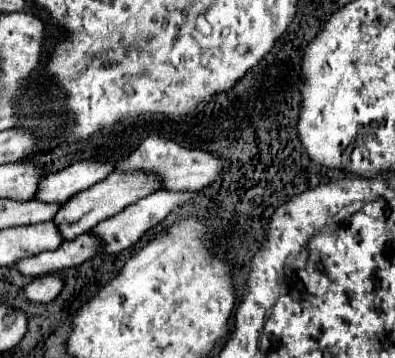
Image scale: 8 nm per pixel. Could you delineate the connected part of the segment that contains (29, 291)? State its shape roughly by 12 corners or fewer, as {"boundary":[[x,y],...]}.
{"boundary":[[39,276],[23,288],[33,304],[47,304],[61,292],[63,280]]}

